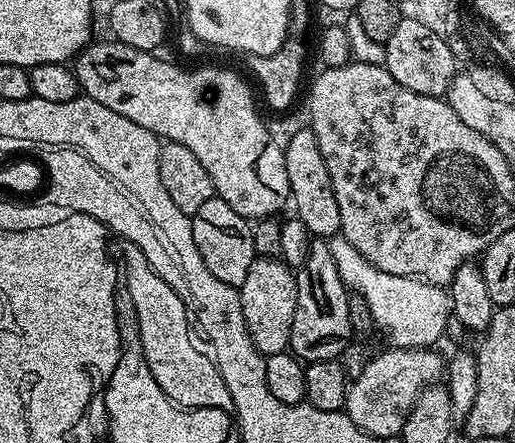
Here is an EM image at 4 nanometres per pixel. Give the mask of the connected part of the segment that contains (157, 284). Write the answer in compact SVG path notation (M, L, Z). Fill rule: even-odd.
M128 244L123 249L129 266L128 291L132 291L132 303L136 303L136 315L140 323L140 343L144 343L144 359L152 371L152 379L160 383L160 391L177 405L185 401L200 401L202 409L206 403L228 403L228 387L214 365L209 352L198 350L196 342L190 338L192 318L186 312L184 303L164 279L144 259L140 247Z

